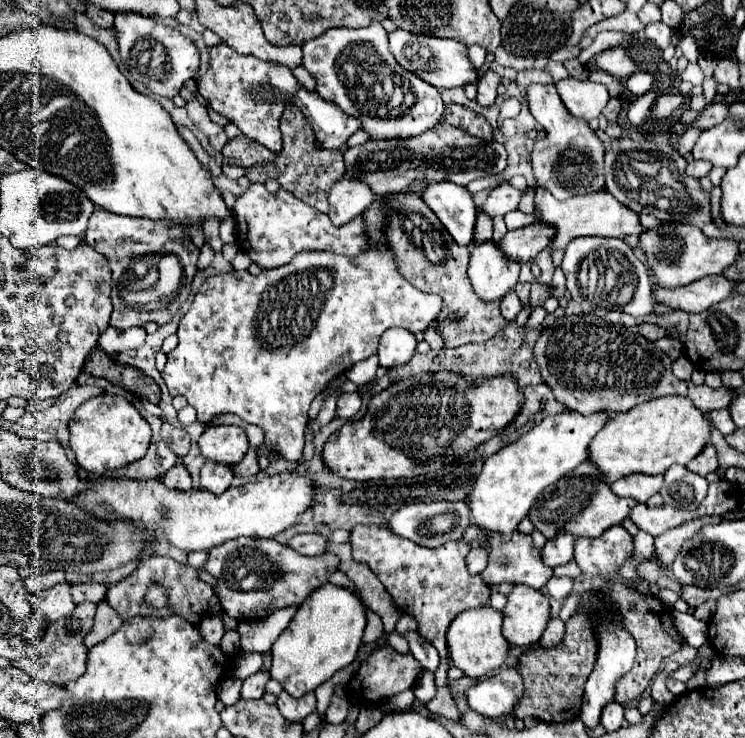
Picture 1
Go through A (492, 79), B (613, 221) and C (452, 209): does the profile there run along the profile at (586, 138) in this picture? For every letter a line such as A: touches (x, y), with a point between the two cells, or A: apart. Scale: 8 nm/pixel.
A: apart
B: touches (567, 198)
C: apart

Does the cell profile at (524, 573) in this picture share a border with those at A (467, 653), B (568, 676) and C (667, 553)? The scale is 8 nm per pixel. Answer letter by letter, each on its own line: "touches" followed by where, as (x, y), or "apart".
A: apart
B: apart
C: apart

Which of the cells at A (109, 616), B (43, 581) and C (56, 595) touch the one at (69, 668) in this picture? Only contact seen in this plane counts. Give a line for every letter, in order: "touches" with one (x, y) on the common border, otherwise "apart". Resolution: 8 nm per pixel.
A: touches (89, 629)
B: apart
C: touches (65, 617)

